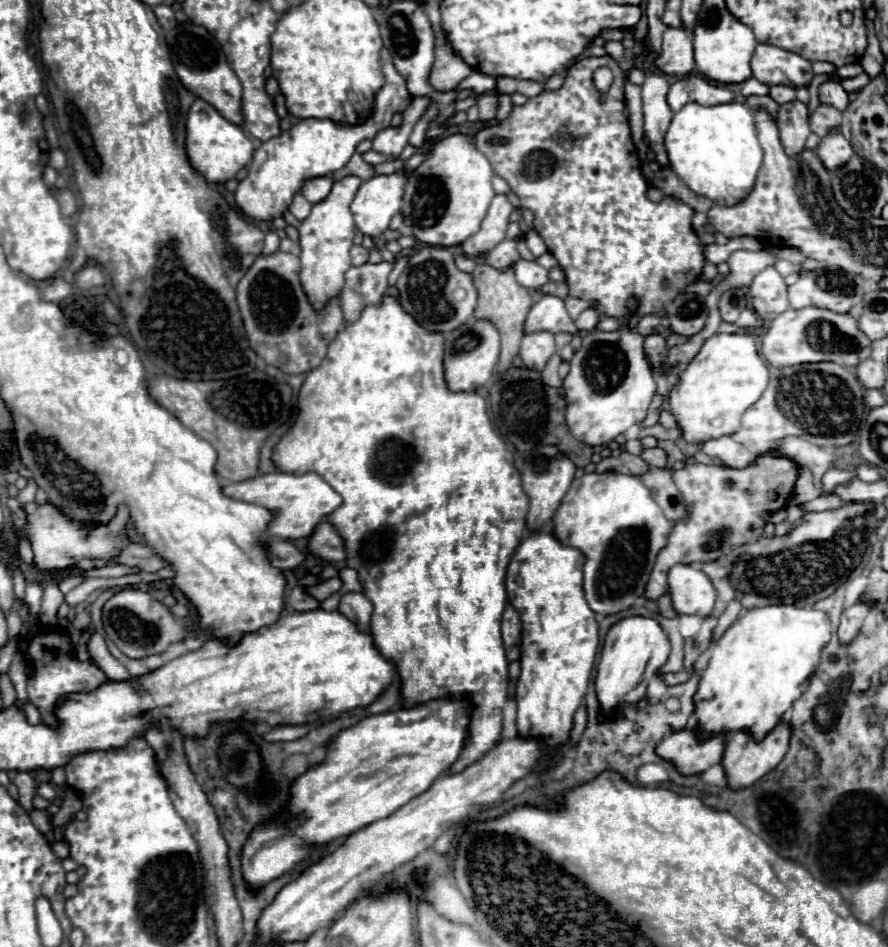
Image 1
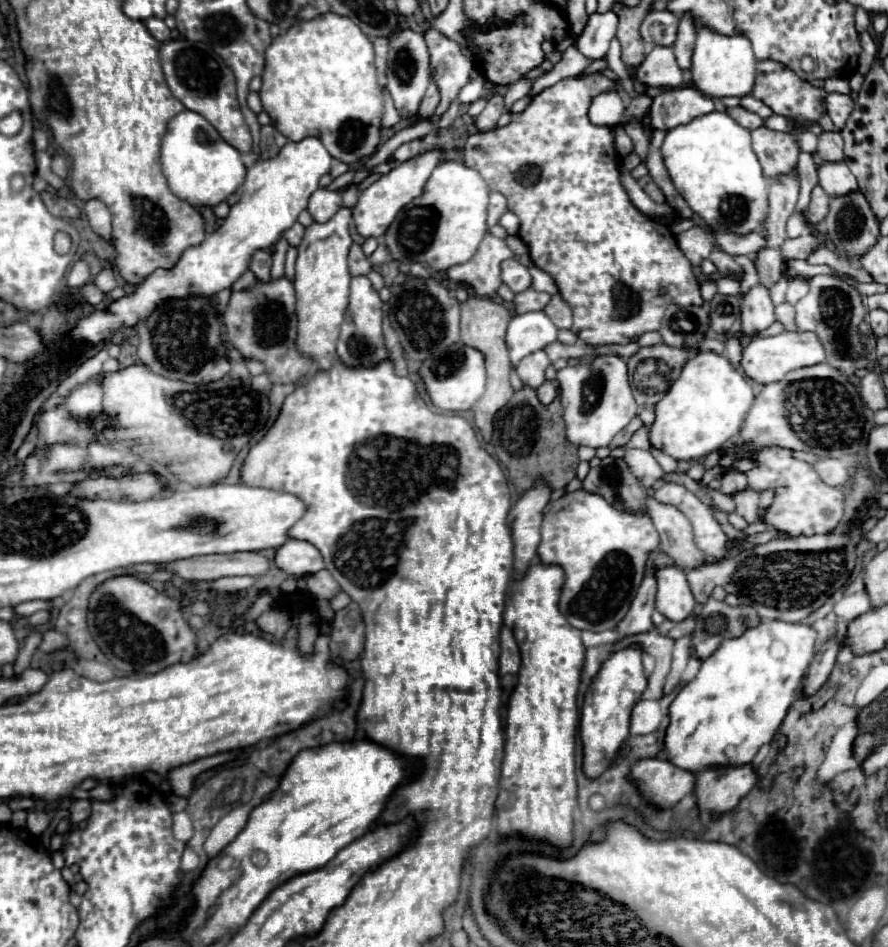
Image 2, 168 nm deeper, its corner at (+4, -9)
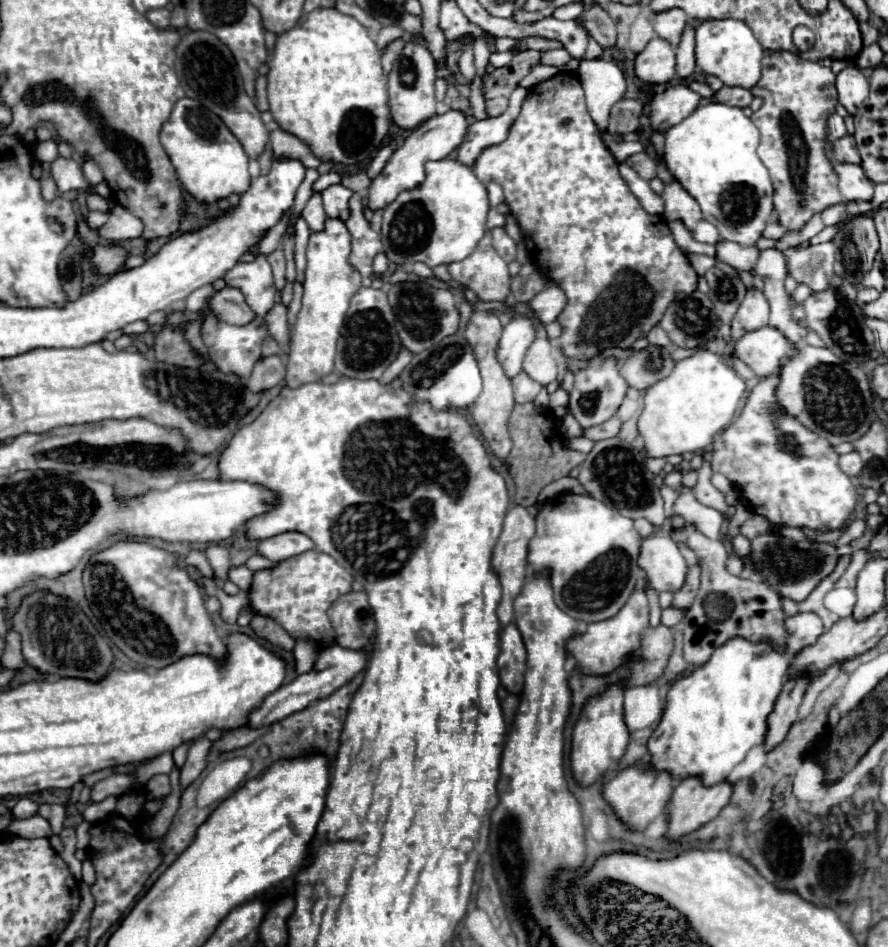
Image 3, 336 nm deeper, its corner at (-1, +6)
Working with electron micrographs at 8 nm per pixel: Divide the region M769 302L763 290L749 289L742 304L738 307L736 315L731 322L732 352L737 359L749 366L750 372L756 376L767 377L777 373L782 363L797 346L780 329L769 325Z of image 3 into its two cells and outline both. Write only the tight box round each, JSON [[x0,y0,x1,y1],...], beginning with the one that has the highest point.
[[731,289,769,342],[731,325,797,377]]

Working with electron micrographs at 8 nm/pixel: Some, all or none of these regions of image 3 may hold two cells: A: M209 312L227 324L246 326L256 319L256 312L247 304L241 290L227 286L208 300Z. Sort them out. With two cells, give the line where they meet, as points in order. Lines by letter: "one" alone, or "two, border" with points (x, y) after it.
A: one

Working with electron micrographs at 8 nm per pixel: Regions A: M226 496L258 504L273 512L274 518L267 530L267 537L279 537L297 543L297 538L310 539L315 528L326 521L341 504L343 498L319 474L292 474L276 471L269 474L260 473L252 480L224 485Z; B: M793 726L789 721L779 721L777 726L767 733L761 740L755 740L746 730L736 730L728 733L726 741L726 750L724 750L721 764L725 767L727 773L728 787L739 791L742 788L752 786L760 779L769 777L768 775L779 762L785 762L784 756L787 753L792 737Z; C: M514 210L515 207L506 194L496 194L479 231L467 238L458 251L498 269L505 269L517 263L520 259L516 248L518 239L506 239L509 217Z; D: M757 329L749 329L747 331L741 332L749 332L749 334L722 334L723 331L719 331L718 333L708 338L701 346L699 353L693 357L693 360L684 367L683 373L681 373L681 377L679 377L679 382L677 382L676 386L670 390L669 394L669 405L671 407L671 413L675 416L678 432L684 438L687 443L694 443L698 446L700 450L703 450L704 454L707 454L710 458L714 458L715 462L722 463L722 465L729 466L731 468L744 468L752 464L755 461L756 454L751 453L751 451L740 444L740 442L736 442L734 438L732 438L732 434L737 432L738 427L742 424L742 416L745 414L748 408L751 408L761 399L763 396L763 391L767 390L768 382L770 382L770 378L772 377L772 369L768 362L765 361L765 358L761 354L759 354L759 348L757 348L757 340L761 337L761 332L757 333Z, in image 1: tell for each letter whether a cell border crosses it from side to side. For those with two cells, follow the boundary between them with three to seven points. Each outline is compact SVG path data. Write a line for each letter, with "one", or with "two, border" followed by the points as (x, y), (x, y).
A: one
B: one
C: two, border (505, 239), (502, 239), (479, 258)
D: two, border (731, 435), (707, 439), (698, 446)

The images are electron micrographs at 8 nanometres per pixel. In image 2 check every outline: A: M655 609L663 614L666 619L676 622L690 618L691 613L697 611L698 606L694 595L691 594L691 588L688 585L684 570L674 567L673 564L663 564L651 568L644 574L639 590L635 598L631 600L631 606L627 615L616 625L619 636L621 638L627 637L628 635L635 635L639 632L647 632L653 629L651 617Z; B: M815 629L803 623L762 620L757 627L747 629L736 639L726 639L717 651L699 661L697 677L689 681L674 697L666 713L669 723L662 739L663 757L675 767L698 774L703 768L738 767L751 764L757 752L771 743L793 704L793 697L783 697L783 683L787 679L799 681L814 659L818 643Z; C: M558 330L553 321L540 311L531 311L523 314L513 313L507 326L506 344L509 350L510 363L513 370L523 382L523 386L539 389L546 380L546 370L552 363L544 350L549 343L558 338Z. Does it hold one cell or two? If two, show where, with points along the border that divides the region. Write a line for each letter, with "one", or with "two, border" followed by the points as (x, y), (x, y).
A: two, border (655, 567), (653, 576), (656, 584), (654, 596), (656, 608)
B: one
C: two, border (543, 350), (540, 349), (527, 354), (513, 369)

